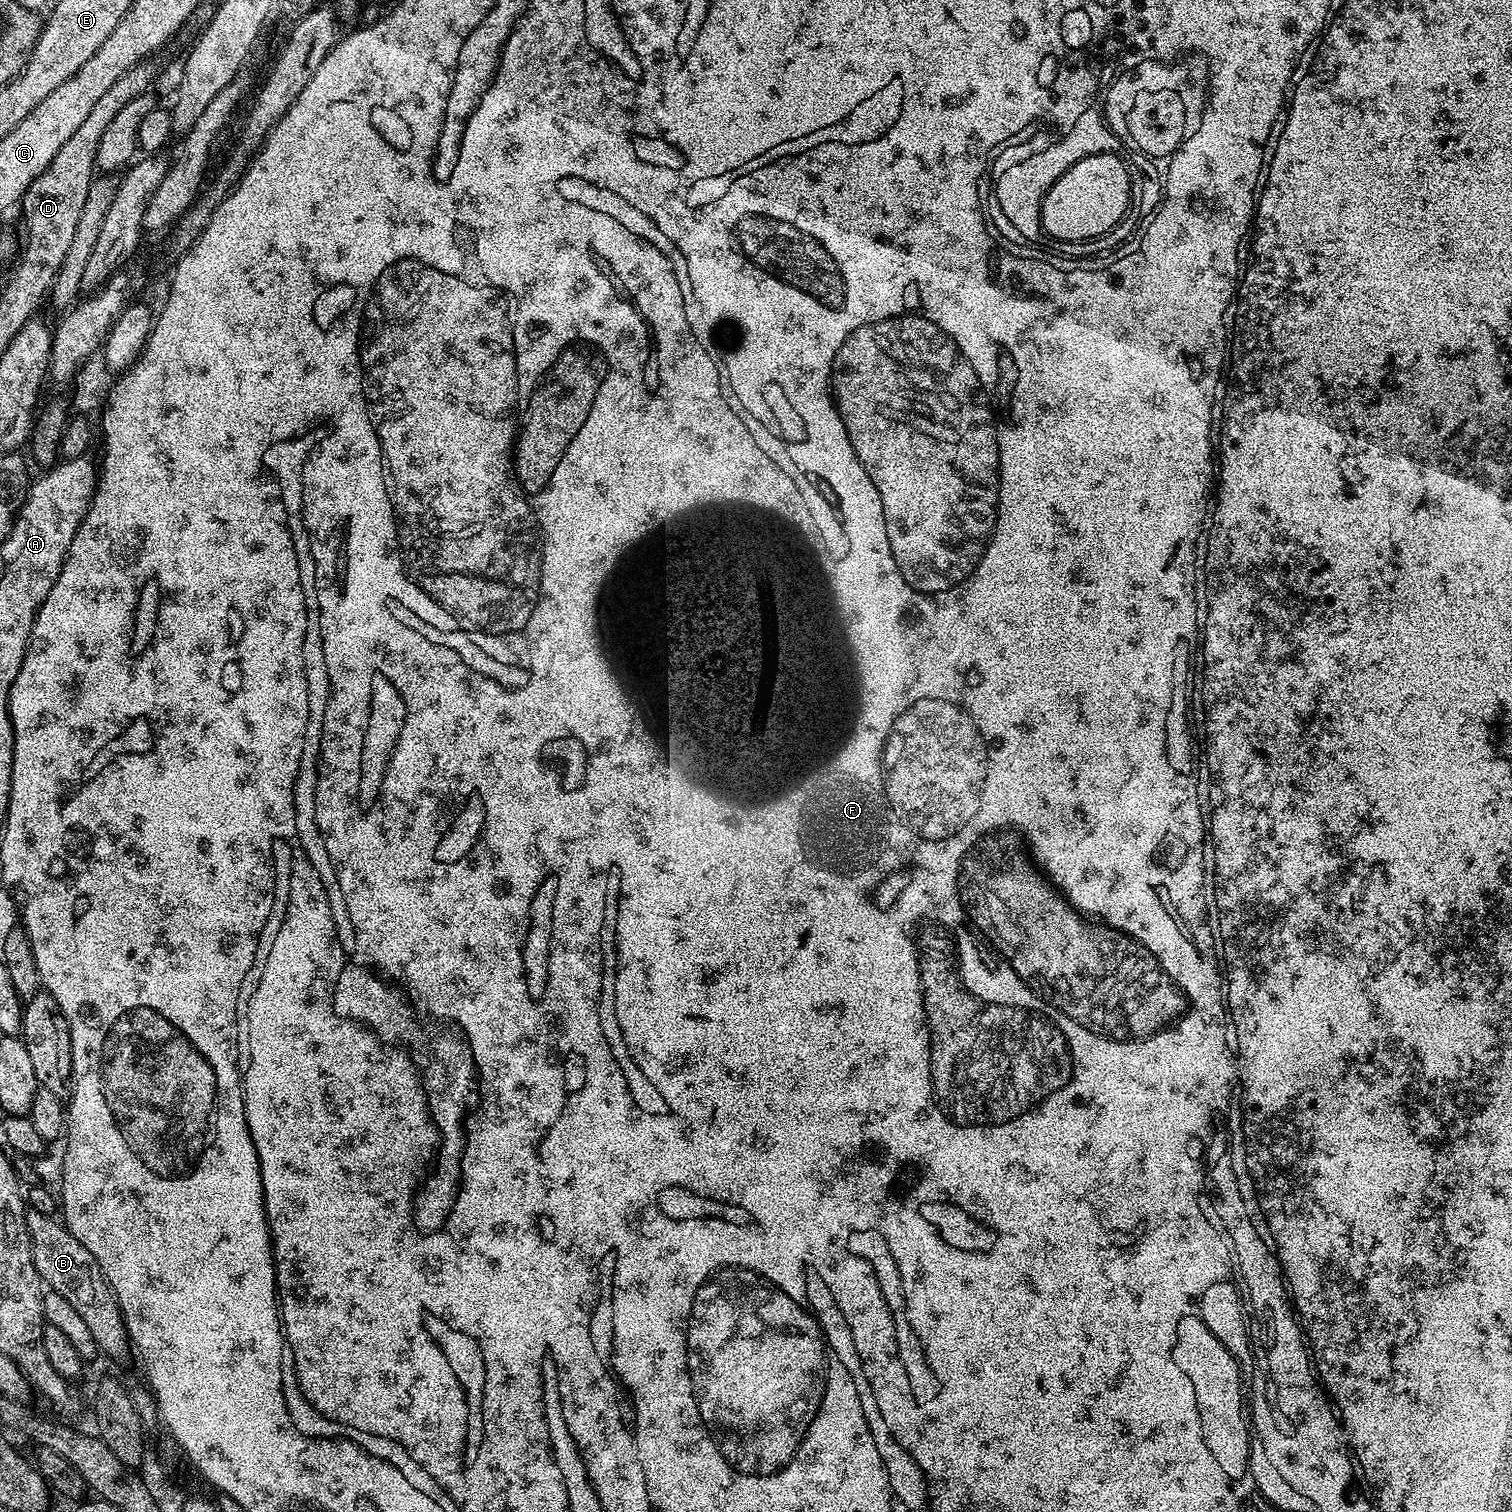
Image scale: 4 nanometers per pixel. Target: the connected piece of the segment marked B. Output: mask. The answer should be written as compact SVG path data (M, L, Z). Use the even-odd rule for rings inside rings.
M30 1210L25 1213L27 1218L27 1233L30 1234L31 1257L41 1278L41 1283L66 1299L73 1307L85 1325L89 1327L94 1337L97 1349L104 1355L118 1358L130 1350L130 1337L125 1330L125 1322L121 1316L116 1296L104 1280L104 1275L94 1256L86 1246L72 1234L65 1225L55 1217L38 1214Z

